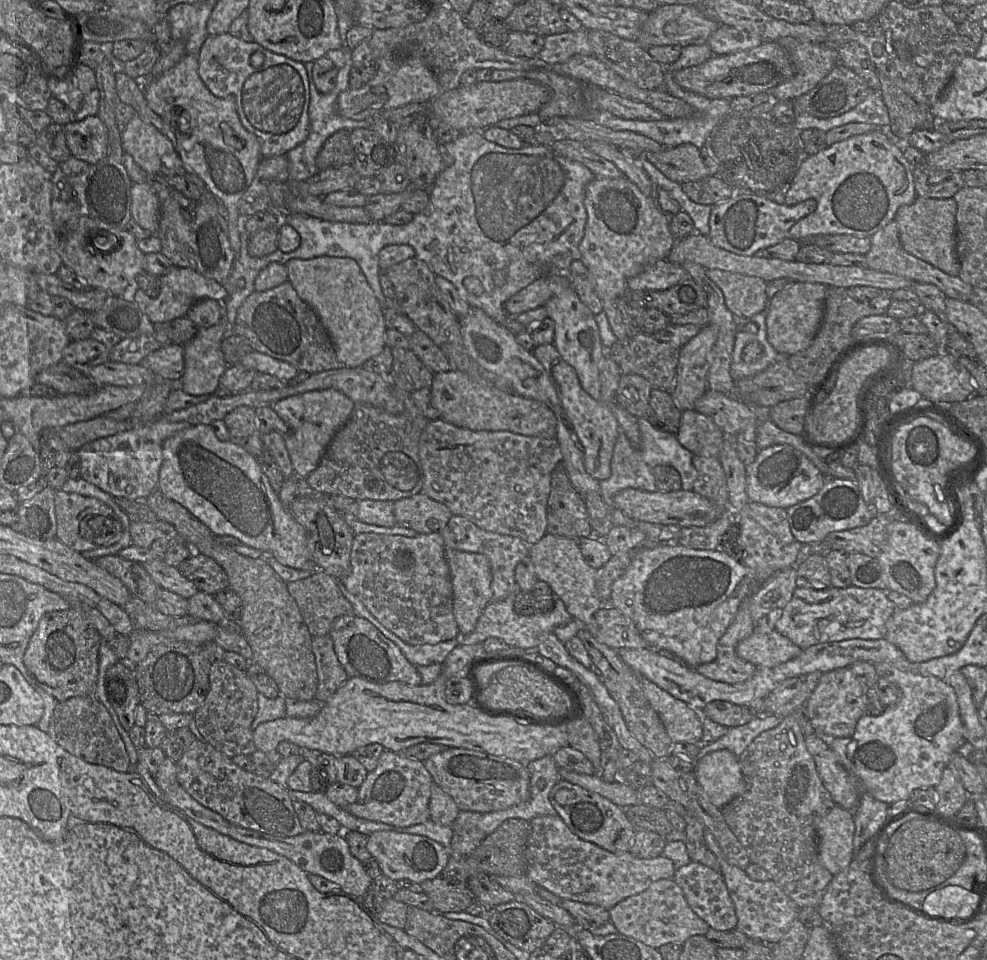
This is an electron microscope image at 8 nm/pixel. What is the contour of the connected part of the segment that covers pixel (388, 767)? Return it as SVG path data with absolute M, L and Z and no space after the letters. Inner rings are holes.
M384 749L376 768L368 772L359 786L357 800L344 809L356 817L397 827L421 824L430 818L429 801L433 784L423 761Z

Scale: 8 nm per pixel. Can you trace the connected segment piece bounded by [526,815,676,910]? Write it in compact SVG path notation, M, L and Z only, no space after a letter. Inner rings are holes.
M539 816L530 821L531 834L526 846L526 875L537 887L577 902L595 904L610 910L622 900L646 890L660 879L673 879L672 860L661 855L640 859L629 851L612 853L580 839L557 816Z

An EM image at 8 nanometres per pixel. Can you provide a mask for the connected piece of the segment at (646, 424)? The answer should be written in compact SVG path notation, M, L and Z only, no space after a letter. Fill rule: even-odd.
M637 418L637 421L641 432L640 448L633 448L627 436L619 428L619 435L611 459L611 476L599 481L602 499L610 508L614 508L613 498L615 494L625 488L648 492L658 491L653 475L653 469L658 465L672 466L678 471L681 477L681 490L692 491L697 479L697 470L692 463L694 455L679 443L674 434L655 429L647 418Z

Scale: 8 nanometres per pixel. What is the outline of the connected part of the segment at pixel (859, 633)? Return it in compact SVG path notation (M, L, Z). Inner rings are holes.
M851 585L847 588L831 586L823 590L814 590L797 587L792 599L782 609L782 616L777 621L775 630L802 650L820 643L854 638L885 639L886 623L896 609L897 606L888 599L885 591L877 588L859 588ZM815 624L819 628L819 638L813 634Z

